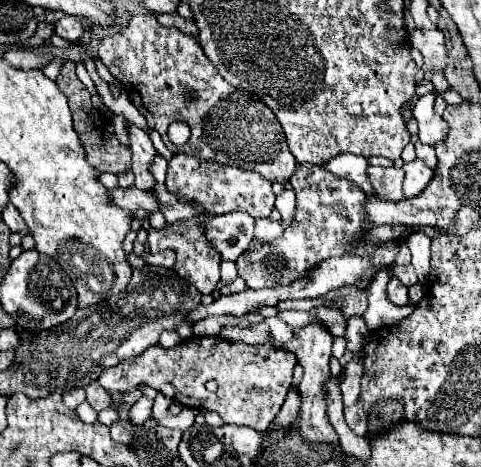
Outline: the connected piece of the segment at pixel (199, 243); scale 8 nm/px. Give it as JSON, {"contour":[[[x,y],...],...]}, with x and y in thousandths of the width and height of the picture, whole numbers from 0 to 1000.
{"contour":[[[416,465],[403,469],[383,469],[383,473],[366,473],[353,482],[353,490],[337,490],[337,495],[308,495],[308,529],[316,542],[333,542],[341,533],[362,533],[370,542],[370,567],[366,567],[366,585],[374,593],[383,593],[391,606],[399,606],[420,632],[437,632],[453,602],[457,602],[457,550],[453,542],[445,542],[445,533],[437,533],[437,525],[428,525],[428,512],[420,507],[420,490],[412,482],[412,473],[420,473]]]}

